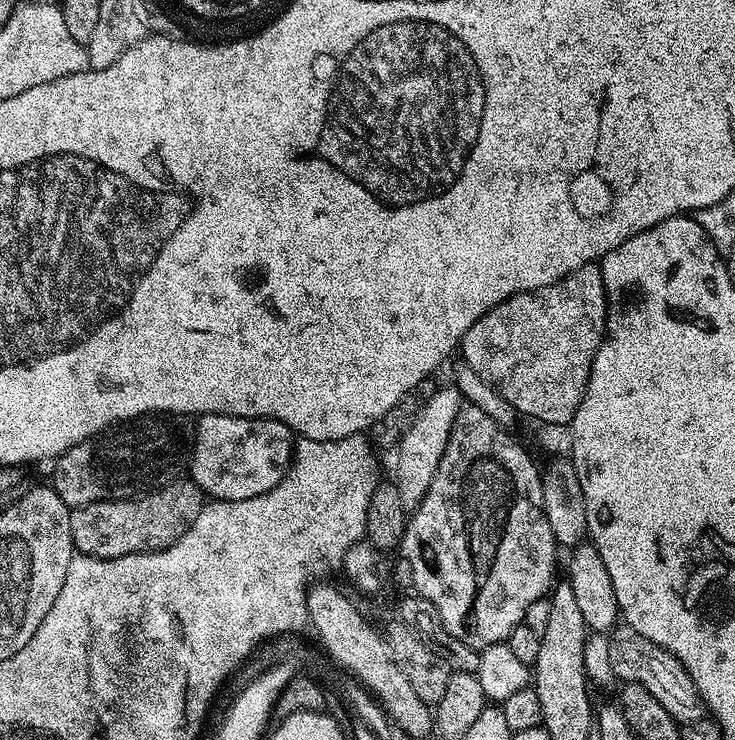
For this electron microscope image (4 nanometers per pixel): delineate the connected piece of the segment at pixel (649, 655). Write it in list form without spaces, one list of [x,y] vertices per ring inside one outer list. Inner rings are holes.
[[[617,626],[608,636],[610,642],[610,666],[613,677],[624,684],[646,686],[659,704],[666,709],[666,714],[674,718],[677,724],[694,723],[706,715],[704,699],[698,694],[698,686],[690,678],[686,666],[674,658],[662,646],[650,642],[650,638],[642,638],[638,630],[627,626]]]

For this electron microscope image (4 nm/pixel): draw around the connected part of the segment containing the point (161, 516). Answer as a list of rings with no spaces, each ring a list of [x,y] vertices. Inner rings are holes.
[[[191,478],[170,482],[165,488],[156,488],[127,500],[99,500],[81,508],[71,509],[70,534],[73,549],[79,555],[94,558],[122,558],[135,552],[161,552],[169,548],[202,514],[206,497]]]

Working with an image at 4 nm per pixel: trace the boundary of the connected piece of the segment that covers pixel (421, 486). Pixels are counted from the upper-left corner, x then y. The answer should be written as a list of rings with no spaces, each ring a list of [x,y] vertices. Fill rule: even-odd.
[[[455,386],[440,388],[432,397],[428,396],[423,401],[414,422],[399,437],[394,448],[396,450],[394,483],[398,488],[399,497],[402,498],[402,506],[407,510],[416,509],[422,498],[426,498],[426,490],[430,490],[430,482],[434,482],[434,474],[438,474],[438,462],[442,462],[442,454],[446,450],[446,442],[454,426],[454,418],[458,418],[461,406],[459,388]]]

